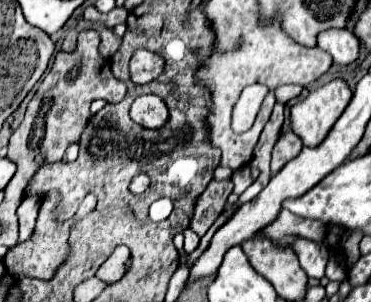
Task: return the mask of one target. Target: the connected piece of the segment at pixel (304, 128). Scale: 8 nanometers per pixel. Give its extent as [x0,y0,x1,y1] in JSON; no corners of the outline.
[291,78,353,146]

